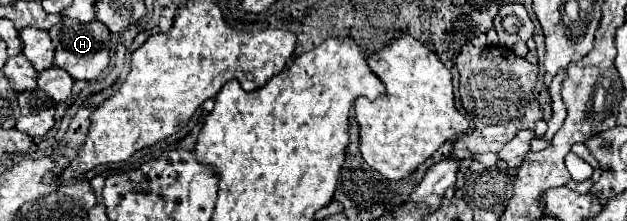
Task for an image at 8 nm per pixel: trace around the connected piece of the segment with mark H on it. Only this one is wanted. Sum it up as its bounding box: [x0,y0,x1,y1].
[48,16,110,80]

